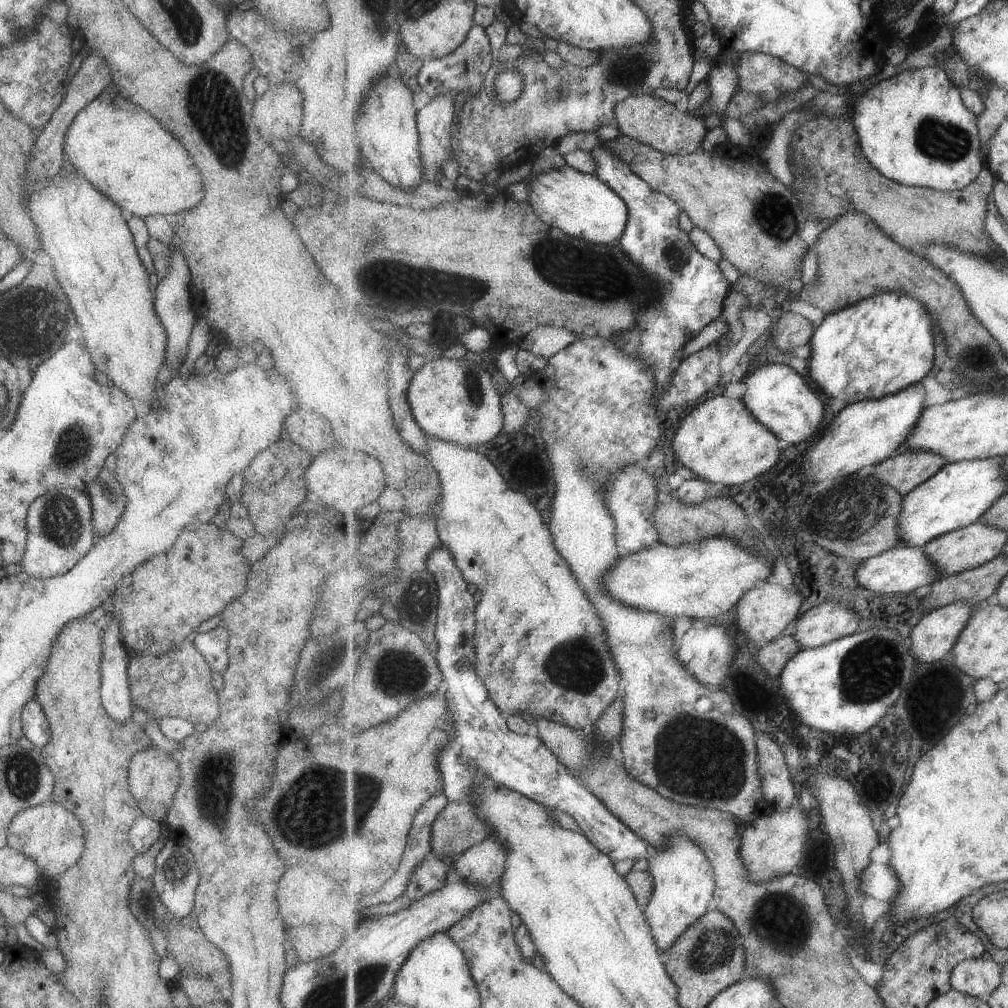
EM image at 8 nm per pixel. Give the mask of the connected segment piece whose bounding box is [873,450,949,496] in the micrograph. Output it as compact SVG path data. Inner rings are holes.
M908 450L878 463L873 475L890 487L897 487L905 496L935 476L948 463L945 456L935 452Z

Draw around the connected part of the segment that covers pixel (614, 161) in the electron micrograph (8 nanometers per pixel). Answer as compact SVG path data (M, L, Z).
M598 147L591 152L597 160L597 174L601 180L605 181L617 194L620 194L629 206L629 222L625 229L625 234L621 237L619 246L623 247L625 252L629 253L631 260L636 262L649 272L649 276L657 282L655 292L653 292L653 304L643 304L641 308L637 308L637 326L629 328L627 332L623 332L615 340L615 344L621 347L621 350L629 356L641 358L645 364L649 364L655 370L657 377L657 387L655 388L655 396L653 396L653 406L658 409L661 400L665 398L665 391L668 390L669 384L673 384L673 376L683 364L685 346L704 330L713 320L717 320L724 311L724 302L733 286L728 282L728 278L724 275L723 269L717 261L711 260L696 247L690 232L685 232L679 226L679 214L682 208L670 196L663 192L659 192L643 180L629 164L625 164L625 160L621 160L616 153L609 152L605 148Z

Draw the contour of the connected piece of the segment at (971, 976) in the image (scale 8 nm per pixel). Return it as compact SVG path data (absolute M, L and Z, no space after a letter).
M983 958L960 962L952 974L952 988L988 1000L1001 986L1004 966Z

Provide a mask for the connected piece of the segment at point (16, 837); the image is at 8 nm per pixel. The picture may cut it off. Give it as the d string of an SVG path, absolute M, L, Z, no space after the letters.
M53 801L17 812L9 822L6 844L33 860L40 876L47 880L61 876L85 852L83 826L79 826L79 820L73 816L73 812Z

